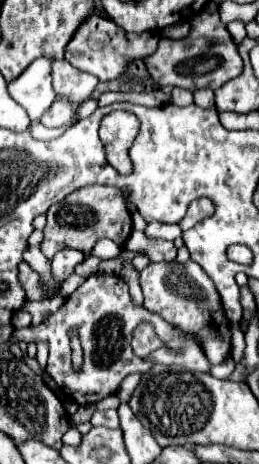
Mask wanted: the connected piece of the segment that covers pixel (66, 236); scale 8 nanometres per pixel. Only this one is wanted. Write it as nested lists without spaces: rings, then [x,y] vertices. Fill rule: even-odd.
[[[88,186],[74,190],[72,194],[68,194],[68,198],[48,208],[46,216],[48,224],[44,228],[44,240],[40,244],[40,250],[48,260],[52,260],[62,248],[76,248],[84,254],[90,254],[100,238],[110,238],[116,244],[124,246],[126,238],[132,232],[132,216],[126,208],[122,192],[112,186]]]

